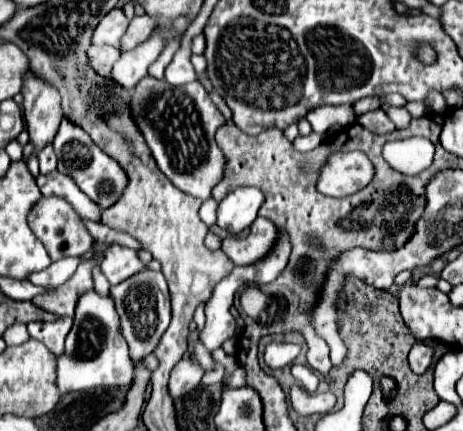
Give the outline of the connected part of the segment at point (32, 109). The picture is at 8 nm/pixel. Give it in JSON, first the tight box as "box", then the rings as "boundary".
{"box":[21,70,63,152],"boundary":[[[27,70],[25,74],[21,94],[27,132],[37,152],[39,146],[53,142],[53,136],[57,134],[59,122],[63,118],[61,96],[55,86],[37,78],[31,70]]]}

